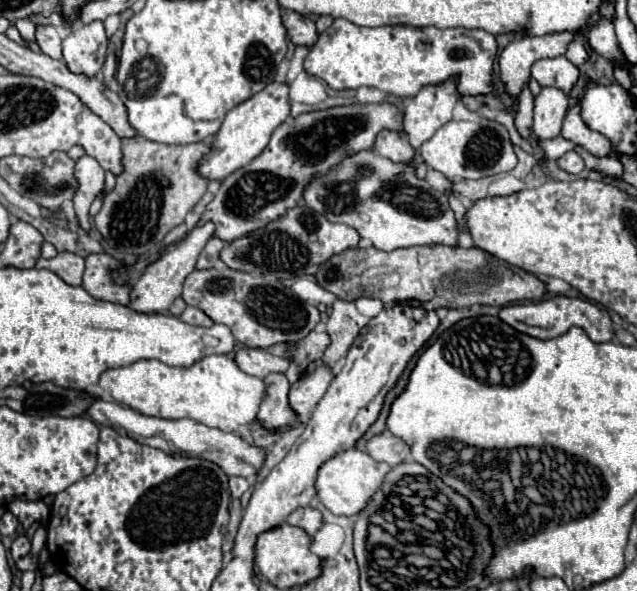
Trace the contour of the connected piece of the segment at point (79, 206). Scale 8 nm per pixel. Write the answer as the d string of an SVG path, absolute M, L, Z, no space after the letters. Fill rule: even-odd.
M85 155L75 165L75 177L79 181L79 189L73 199L75 211L81 221L81 229L89 231L89 205L105 185L105 169L93 157Z

